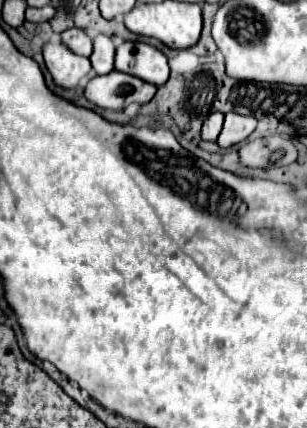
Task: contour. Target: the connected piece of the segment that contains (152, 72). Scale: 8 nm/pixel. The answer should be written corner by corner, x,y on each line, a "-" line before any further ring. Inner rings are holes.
126,41
116,49
116,63
118,71
130,73
140,77
152,85
164,85
170,75
166,55
156,49
154,45
140,43
140,41

